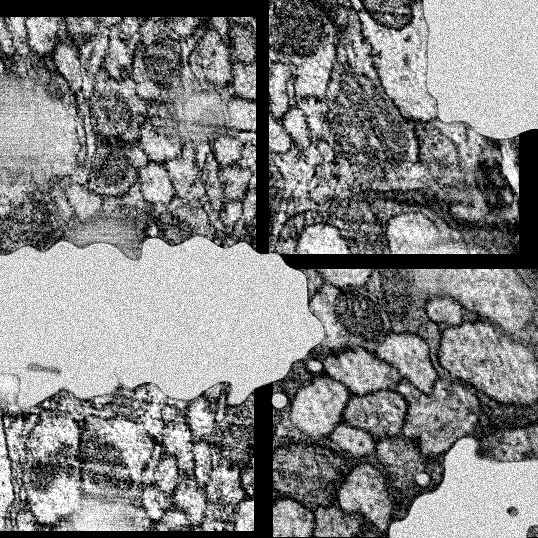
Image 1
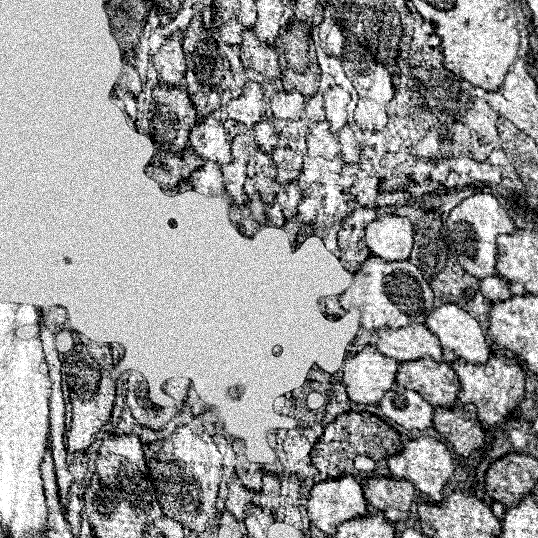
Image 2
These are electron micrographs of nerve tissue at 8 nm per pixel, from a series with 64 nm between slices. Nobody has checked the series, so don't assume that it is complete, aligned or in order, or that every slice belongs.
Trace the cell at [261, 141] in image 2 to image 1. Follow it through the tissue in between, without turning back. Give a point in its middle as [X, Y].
[228, 149]

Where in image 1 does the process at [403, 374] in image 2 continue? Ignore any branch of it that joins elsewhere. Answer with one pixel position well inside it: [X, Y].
[382, 414]

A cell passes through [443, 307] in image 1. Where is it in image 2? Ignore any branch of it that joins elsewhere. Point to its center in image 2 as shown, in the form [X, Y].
[496, 289]

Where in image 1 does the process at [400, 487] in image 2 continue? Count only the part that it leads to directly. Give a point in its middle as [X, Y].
[334, 531]

